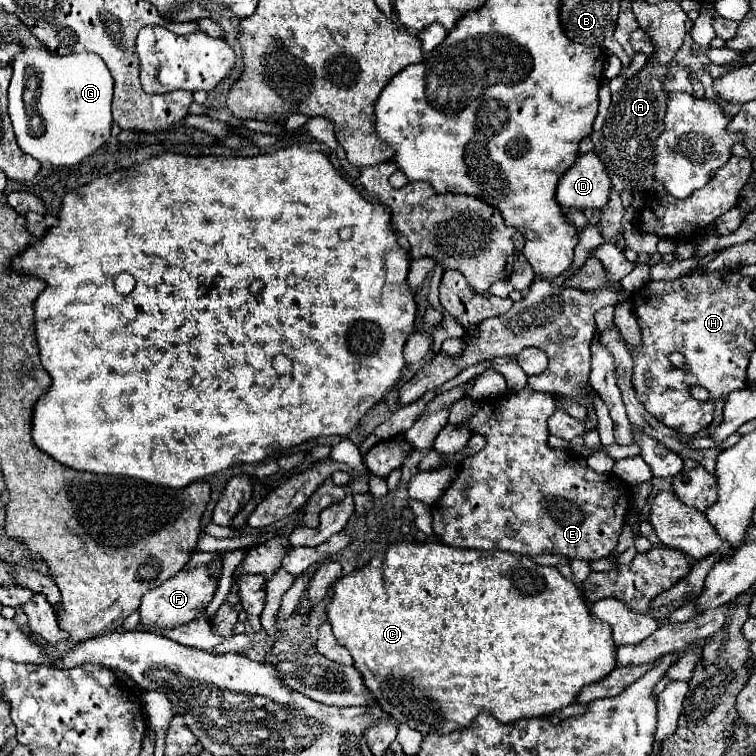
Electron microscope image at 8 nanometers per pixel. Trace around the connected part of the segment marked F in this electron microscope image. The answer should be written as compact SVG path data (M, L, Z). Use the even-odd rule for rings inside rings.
M205 565L199 569L193 569L193 571L183 569L175 577L167 579L163 585L159 585L143 595L143 601L139 607L141 625L151 631L151 629L173 629L183 623L189 623L209 605L209 601L213 599L213 593L215 593L215 581L209 579Z

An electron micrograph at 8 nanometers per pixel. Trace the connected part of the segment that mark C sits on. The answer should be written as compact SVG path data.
M439 541L425 543L389 543L385 551L379 551L367 565L357 567L353 573L343 575L333 585L333 595L327 605L327 621L333 627L335 641L343 645L351 657L353 665L359 669L365 685L375 695L377 703L385 713L395 717L399 723L405 723L423 735L427 733L451 733L459 727L469 725L479 713L489 713L501 723L513 723L523 717L541 717L559 711L573 703L575 695L589 683L601 681L615 667L615 643L607 623L591 619L585 601L575 587L567 581L555 567L537 565L527 555L515 555L509 551L479 551L479 549L459 549Z

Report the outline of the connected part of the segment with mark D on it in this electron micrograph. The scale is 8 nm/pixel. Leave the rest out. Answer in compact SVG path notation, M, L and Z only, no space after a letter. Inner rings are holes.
M577 153L575 163L559 179L557 201L563 207L599 209L607 203L611 189L605 165L595 153Z

